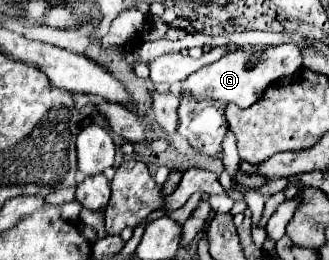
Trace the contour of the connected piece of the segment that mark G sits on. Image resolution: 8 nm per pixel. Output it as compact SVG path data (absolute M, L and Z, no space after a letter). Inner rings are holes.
M291 43L289 45L263 47L261 51L257 49L255 53L239 47L239 49L233 49L231 53L227 53L225 57L221 57L219 61L199 69L189 79L185 79L181 93L191 93L197 99L217 99L217 101L225 101L225 103L233 101L241 109L247 109L259 101L261 91L265 91L265 87L269 83L273 83L275 79L281 79L281 77L291 77L301 67L303 67L301 49L297 45L291 45ZM251 59L253 59L253 65L247 67L247 63Z

